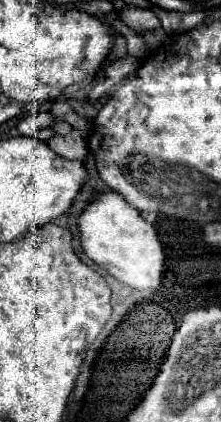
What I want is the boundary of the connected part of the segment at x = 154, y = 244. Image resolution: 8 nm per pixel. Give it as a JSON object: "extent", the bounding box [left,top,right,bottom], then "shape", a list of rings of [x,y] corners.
{"extent":[77,191,165,291],"shape":[[[115,191],[97,193],[77,217],[77,227],[83,253],[117,281],[141,291],[157,291],[161,287],[165,253],[157,231],[123,199],[123,195]]]}

